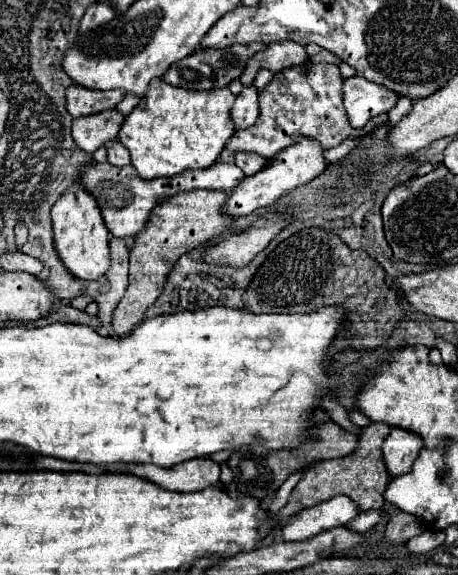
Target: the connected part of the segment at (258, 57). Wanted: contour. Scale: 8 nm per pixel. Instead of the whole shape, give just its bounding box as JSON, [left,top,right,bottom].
[241,42,309,84]

